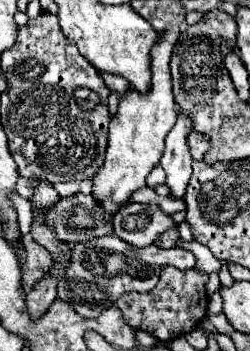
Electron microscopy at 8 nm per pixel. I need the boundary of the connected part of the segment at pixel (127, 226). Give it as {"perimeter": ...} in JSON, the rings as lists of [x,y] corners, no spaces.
{"perimeter":[[[129,203],[113,221],[113,233],[135,247],[147,247],[159,239],[167,229],[175,227],[175,221],[163,213],[157,205]]]}

